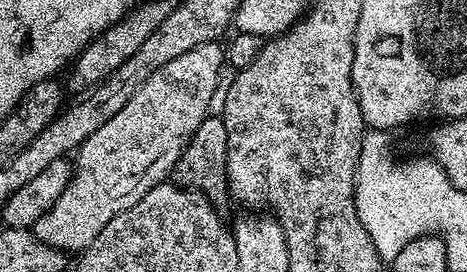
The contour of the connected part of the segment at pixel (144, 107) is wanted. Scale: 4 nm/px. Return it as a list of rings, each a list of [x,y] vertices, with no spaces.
[[[222,43],[202,44],[189,50],[189,54],[181,54],[181,58],[173,58],[173,62],[165,62],[157,74],[149,74],[141,90],[137,90],[137,94],[133,94],[133,98],[129,98],[129,102],[125,102],[121,111],[113,114],[101,130],[89,134],[89,138],[74,153],[69,186],[65,186],[61,198],[57,198],[57,202],[53,202],[53,206],[37,218],[33,229],[36,238],[62,252],[81,254],[91,245],[93,238],[97,238],[97,234],[101,234],[101,230],[117,218],[117,214],[129,210],[129,206],[137,206],[137,202],[141,202],[153,186],[166,181],[175,171],[177,158],[181,158],[185,146],[189,146],[193,130],[197,130],[197,126],[201,126],[203,119],[209,115],[209,98],[213,98],[213,89],[217,86],[224,63],[225,48]]]

